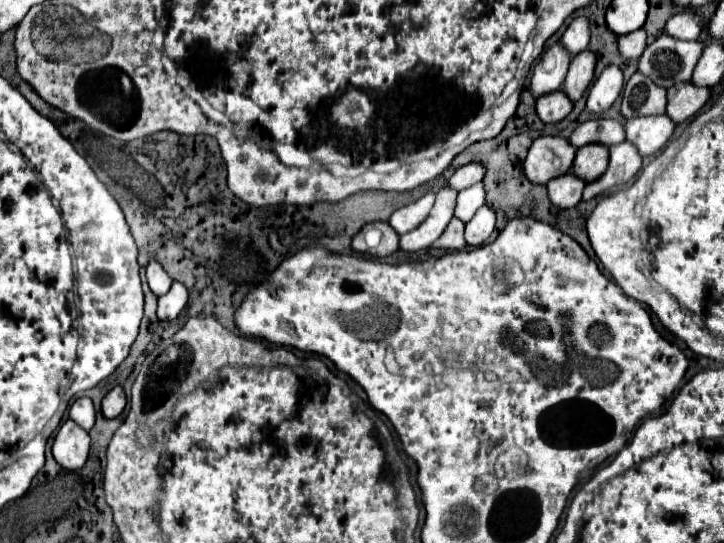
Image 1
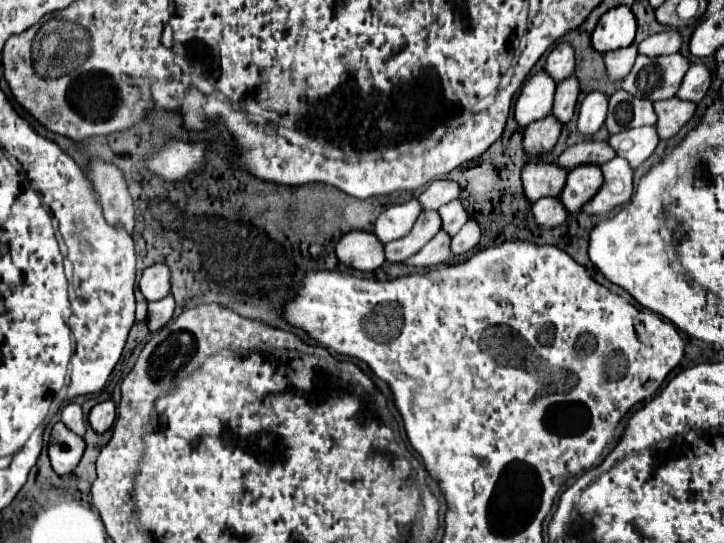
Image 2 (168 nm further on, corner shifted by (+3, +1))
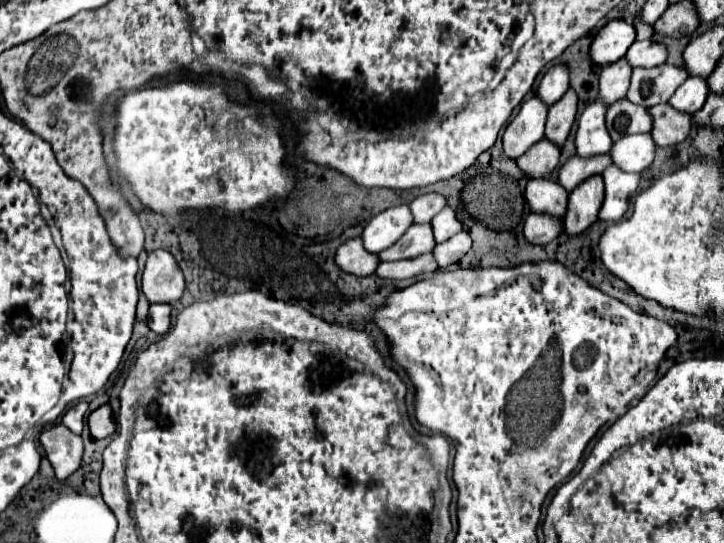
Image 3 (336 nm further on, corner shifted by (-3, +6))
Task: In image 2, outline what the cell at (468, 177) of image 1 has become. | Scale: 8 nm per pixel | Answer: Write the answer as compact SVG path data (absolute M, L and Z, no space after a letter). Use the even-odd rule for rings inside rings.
M437 179L417 197L417 201L421 203L421 207L425 211L435 211L441 205L445 205L445 203L457 199L457 197L459 197L459 185L455 181Z

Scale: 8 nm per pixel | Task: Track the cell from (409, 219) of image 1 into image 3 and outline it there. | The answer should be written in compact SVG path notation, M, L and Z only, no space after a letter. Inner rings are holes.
M407 204L393 206L377 214L363 230L363 244L369 252L379 254L381 250L389 248L393 242L397 242L407 228L413 224L411 208Z

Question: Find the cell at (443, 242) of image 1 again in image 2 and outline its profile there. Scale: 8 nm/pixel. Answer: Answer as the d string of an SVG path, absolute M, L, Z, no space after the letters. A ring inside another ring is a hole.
M439 231L433 241L429 241L417 255L403 261L403 265L409 265L409 267L435 267L439 263L445 263L451 257L449 243L451 243L451 237L445 231Z

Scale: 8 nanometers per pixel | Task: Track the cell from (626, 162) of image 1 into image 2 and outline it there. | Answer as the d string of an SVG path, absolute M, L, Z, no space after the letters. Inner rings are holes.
M615 157L615 159L611 159L609 163L601 165L601 171L603 171L605 181L603 181L599 193L583 207L583 211L585 211L587 215L607 215L607 213L611 213L613 209L625 205L625 203L631 199L631 193L633 193L633 169L629 167L629 163L625 163L625 159Z

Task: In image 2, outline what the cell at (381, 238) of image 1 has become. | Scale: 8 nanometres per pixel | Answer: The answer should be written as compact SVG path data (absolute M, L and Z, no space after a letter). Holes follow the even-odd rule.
M351 231L343 235L335 247L335 253L343 265L361 273L371 273L385 261L383 243L365 231Z

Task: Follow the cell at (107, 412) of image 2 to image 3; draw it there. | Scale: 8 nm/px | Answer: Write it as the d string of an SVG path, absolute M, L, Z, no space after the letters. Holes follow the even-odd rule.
M103 404L89 414L89 430L93 438L107 438L115 432L115 414L111 404Z

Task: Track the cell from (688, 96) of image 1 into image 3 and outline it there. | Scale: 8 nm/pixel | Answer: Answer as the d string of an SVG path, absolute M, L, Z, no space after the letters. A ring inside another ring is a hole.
M659 104L649 108L653 116L653 130L651 136L655 138L657 146L673 146L687 138L691 130L693 116L681 110L675 110L669 104Z

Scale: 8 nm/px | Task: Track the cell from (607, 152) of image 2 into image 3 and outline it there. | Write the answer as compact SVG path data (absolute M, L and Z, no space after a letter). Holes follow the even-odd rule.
M575 154L561 166L559 184L569 192L577 184L581 184L585 178L601 174L609 164L611 164L611 154L597 154L591 158L583 158Z

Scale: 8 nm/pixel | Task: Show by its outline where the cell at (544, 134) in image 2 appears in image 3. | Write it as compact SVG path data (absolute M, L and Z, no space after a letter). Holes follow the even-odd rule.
M543 138L541 142L535 142L523 156L519 156L517 164L523 172L527 172L529 178L549 176L559 162L559 152L561 150L557 144Z

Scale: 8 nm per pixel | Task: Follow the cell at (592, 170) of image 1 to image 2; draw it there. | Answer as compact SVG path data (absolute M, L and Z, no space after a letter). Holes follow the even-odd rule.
M581 165L577 167L577 171L569 171L565 189L559 197L569 215L579 213L581 207L599 191L601 183L603 175L597 165Z

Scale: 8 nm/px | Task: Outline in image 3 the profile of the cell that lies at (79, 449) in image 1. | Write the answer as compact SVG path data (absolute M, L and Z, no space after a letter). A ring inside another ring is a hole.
M55 424L53 428L45 430L39 440L41 440L45 454L59 480L65 480L81 466L83 440L81 440L81 436L67 430L67 426Z

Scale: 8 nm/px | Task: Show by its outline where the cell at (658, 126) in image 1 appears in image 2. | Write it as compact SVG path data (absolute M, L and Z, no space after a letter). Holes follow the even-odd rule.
M639 127L639 129L625 129L613 135L607 143L615 149L619 157L627 159L629 165L637 169L645 159L651 157L651 153L659 143L659 137L655 127Z

